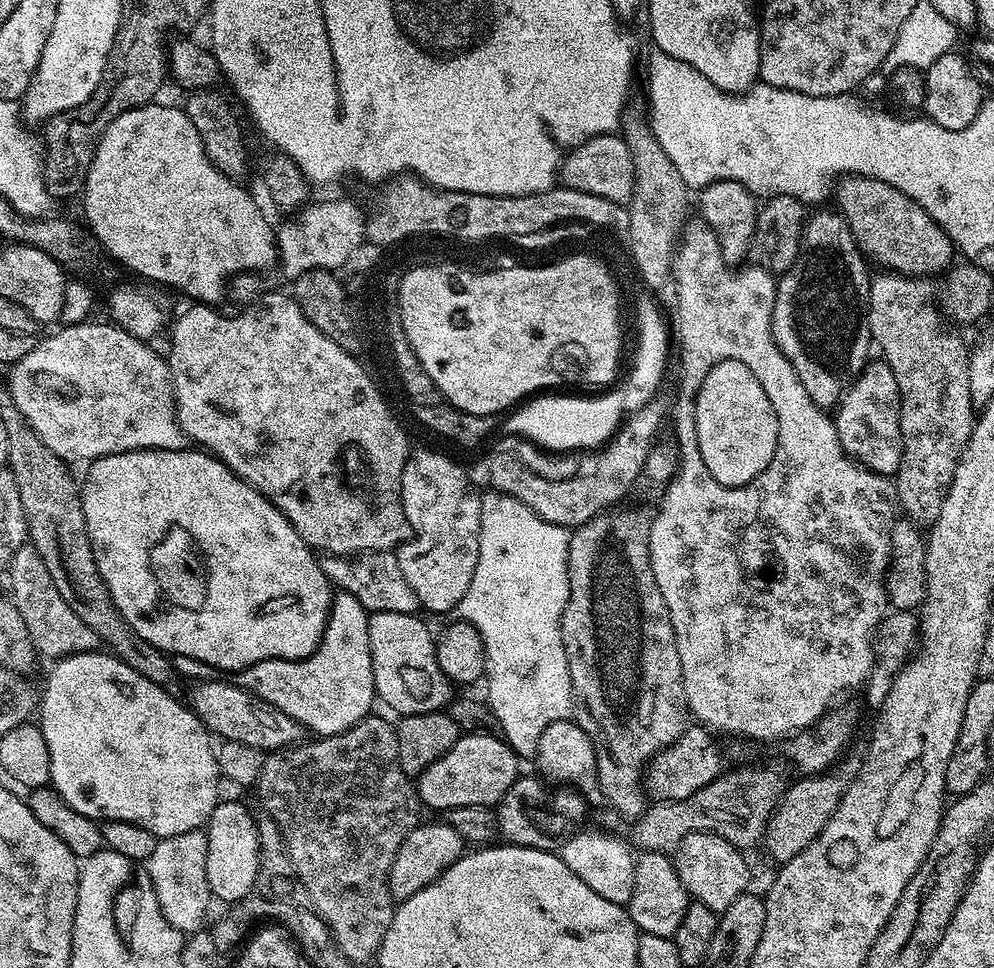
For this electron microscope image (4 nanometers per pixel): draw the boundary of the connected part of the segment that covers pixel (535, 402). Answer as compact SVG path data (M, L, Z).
M646 294L640 295L636 300L634 312L636 314L636 348L628 374L620 386L615 385L603 397L594 398L552 396L556 394L537 395L525 401L510 414L513 415L507 420L505 431L509 435L531 440L537 447L548 452L594 450L603 447L623 423L627 414L641 409L646 402L659 393L662 374L668 360L668 350L672 344L669 325L665 317L663 320L652 297Z

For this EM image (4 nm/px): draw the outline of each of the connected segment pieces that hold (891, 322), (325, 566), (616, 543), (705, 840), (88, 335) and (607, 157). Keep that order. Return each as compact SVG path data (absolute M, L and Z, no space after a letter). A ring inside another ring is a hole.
M880 270L876 276L873 275L868 281L868 335L871 343L880 347L879 355L884 363L894 370L894 378L898 382L900 391L900 429L902 430L902 462L894 477L896 485L896 499L903 515L907 519L920 526L930 526L942 514L942 502L946 502L946 494L950 490L950 482L954 478L954 470L960 461L960 455L964 449L964 443L970 438L972 425L974 423L974 405L970 398L970 370L968 369L969 345L964 345L964 340L948 325L948 320L944 317L944 312L940 309L940 304L936 301L936 288L931 284L932 280L918 276L908 276L903 272L893 272L891 270Z
M395 551L366 552L355 558L325 555L320 560L320 565L329 581L339 591L354 594L354 598L362 602L362 606L369 614L382 610L394 610L394 614L415 613L420 608L410 582L406 582L406 574L402 574L402 566L398 566Z
M613 506L608 509L607 512L599 512L592 520L587 520L584 524L579 524L577 528L571 529L568 538L568 581L570 582L570 594L568 595L568 601L564 607L564 613L562 614L562 622L560 623L560 629L562 630L562 642L564 643L564 649L566 650L566 658L568 659L568 669L570 670L570 678L572 679L572 691L575 699L578 701L578 712L580 708L581 716L578 716L578 723L582 730L585 731L590 738L590 742L593 743L594 754L596 755L597 768L596 778L599 784L600 792L603 799L609 804L612 803L612 808L616 812L621 812L624 816L633 816L633 818L639 818L643 815L646 807L646 769L655 759L663 748L669 748L678 737L684 732L685 728L690 724L690 713L688 710L688 703L686 702L686 694L684 693L684 683L682 682L682 662L678 658L678 642L674 638L674 626L672 625L672 619L670 618L670 610L666 606L666 598L662 598L662 590L658 590L658 582L654 582L654 570L652 569L652 563L650 562L650 526L652 525L649 513L644 512L631 512L630 509L624 508L625 506Z
M691 832L682 838L680 847L674 853L674 863L678 878L682 882L682 886L688 891L689 897L695 903L706 906L711 912L722 914L738 897L749 891L748 879L751 878L752 872L748 869L748 860L744 856L747 855L741 849L735 848L733 844L726 842L726 838L722 838L718 834Z
M85 322L82 324L65 324L57 327L53 336L45 335L34 346L34 350L30 350L30 354L26 354L21 360L11 365L6 381L6 387L12 396L12 401L18 406L18 410L22 414L22 418L34 430L34 434L38 434L38 438L42 438L42 442L46 442L46 446L50 446L50 450L54 450L54 454L58 454L58 458L62 458L65 462L73 462L72 460L84 460L83 462L91 462L100 456L109 456L110 454L122 454L123 452L137 452L143 448L157 448L158 450L174 450L181 451L185 447L186 437L180 424L176 421L176 399L172 393L172 375L168 369L168 361L163 355L160 356L152 349L151 343L139 340L131 336L126 330L117 328L111 322L103 322L104 324L92 324L93 322Z
M623 135L591 136L577 148L571 149L560 162L558 180L570 190L582 190L582 194L594 194L606 198L614 206L627 206L632 202L636 171L634 158Z

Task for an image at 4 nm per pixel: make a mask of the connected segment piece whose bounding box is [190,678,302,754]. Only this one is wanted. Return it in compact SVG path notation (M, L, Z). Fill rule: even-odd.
M227 679L204 680L192 688L190 707L196 717L208 727L213 737L221 741L242 742L246 746L261 748L264 753L269 753L278 748L289 747L301 739L302 729L294 718L282 714L270 702L258 698L247 687L239 688L236 684L227 684Z

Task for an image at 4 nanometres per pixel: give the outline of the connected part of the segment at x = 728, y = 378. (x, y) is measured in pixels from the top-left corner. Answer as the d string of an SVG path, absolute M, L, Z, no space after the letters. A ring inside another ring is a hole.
M688 356L688 364L678 364L680 388L676 397L680 400L680 408L677 410L693 413L697 446L711 477L719 485L740 488L770 464L777 449L780 408L776 408L776 400L768 396L764 380L756 376L756 368L752 368L748 360L740 360L740 356L720 356L720 360L712 360L712 364L692 364L692 360L708 360L708 356Z

